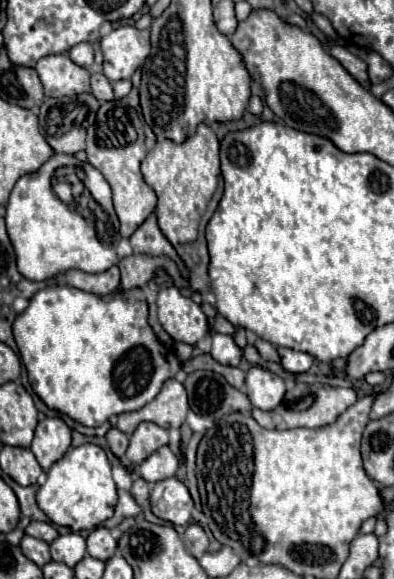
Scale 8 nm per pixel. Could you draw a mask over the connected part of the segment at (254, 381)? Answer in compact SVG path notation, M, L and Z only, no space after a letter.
M252 365L246 373L246 393L254 407L258 409L274 409L278 401L282 401L286 393L284 379L264 367Z

